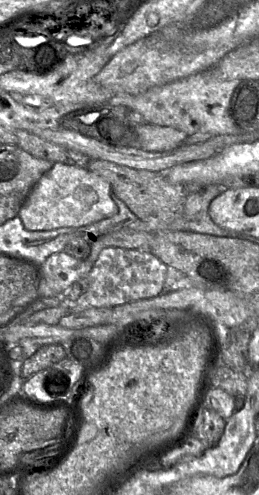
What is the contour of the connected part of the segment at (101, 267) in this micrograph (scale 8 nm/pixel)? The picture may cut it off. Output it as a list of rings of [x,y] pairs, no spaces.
[[[108,247],[101,251],[87,276],[87,291],[73,303],[73,311],[115,307],[160,295],[166,280],[166,265],[151,251]]]

